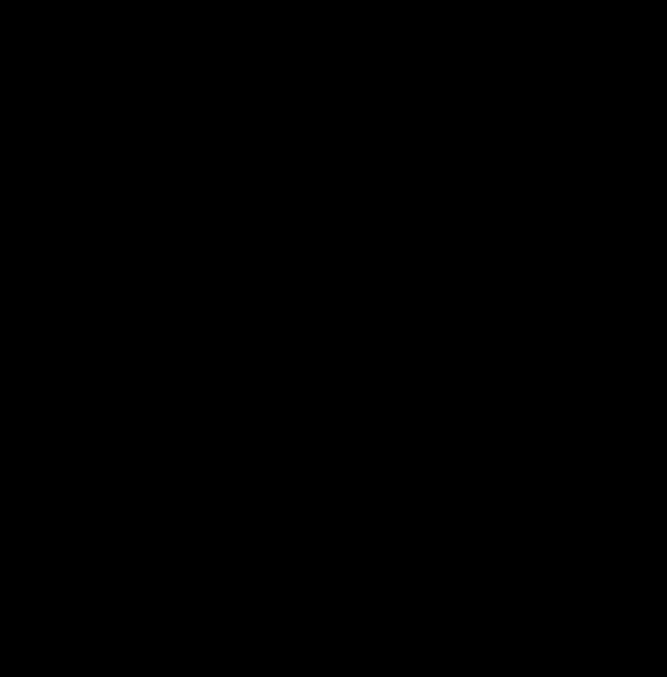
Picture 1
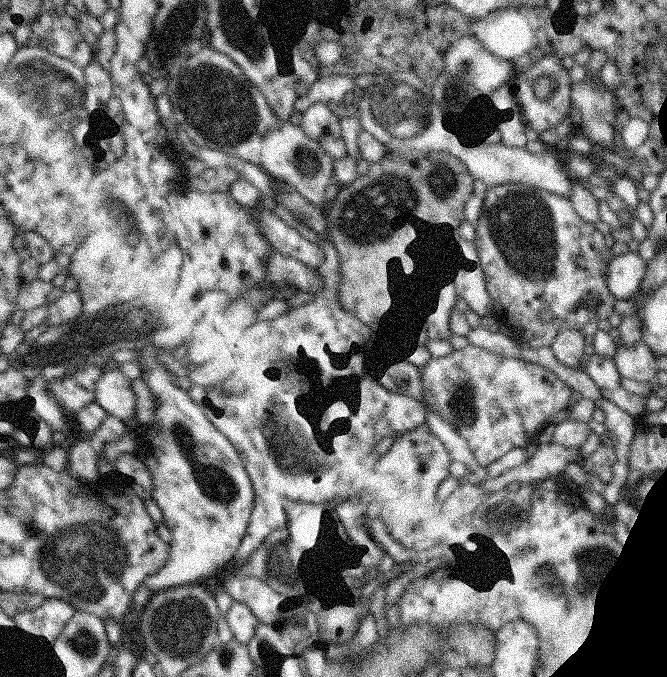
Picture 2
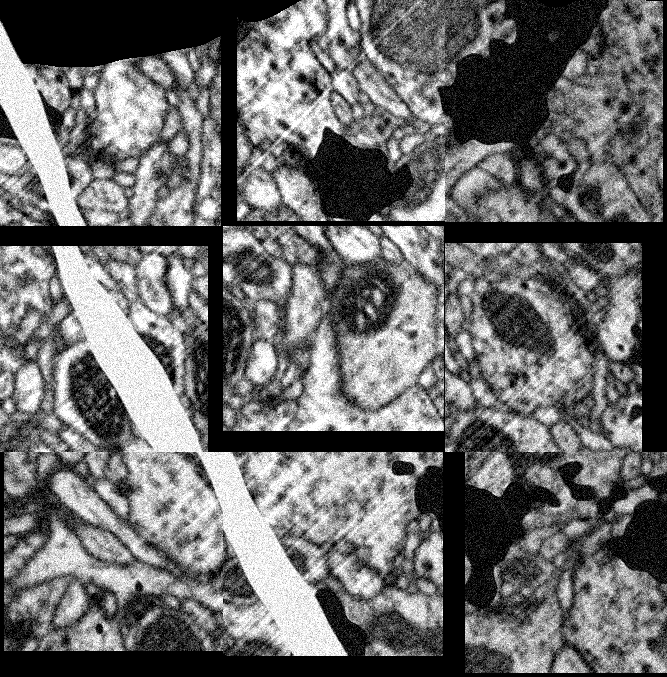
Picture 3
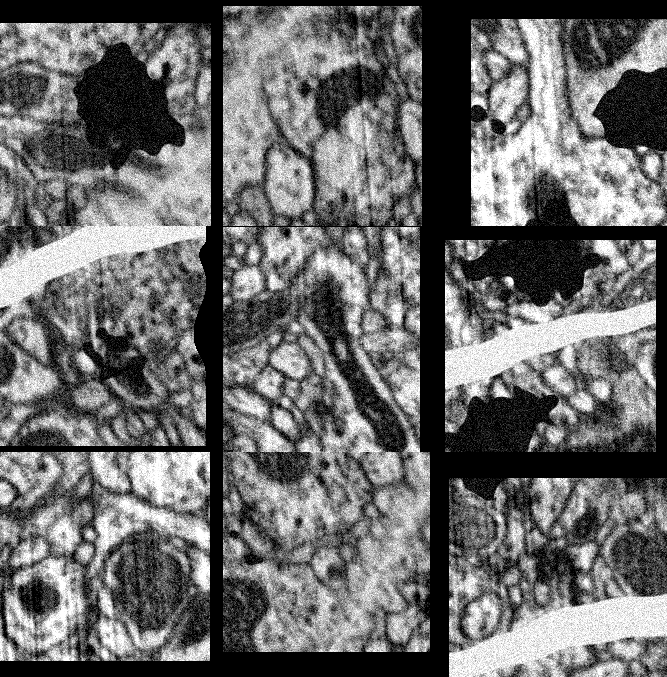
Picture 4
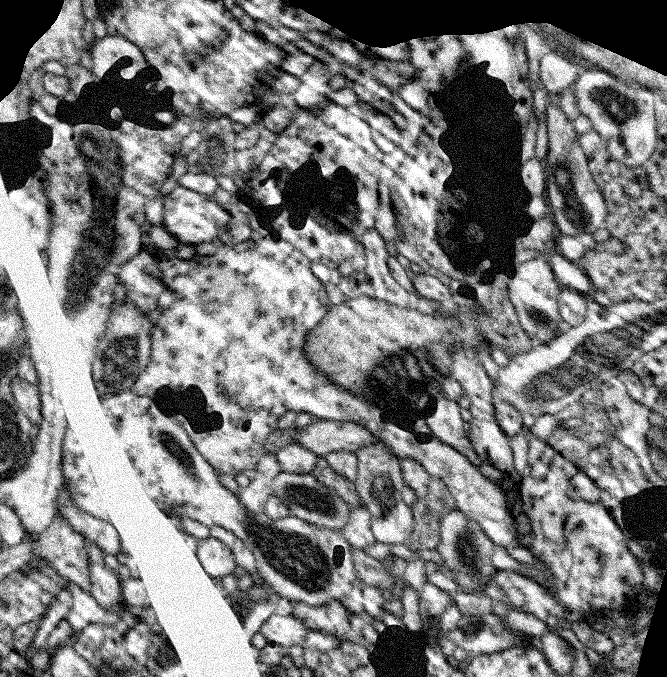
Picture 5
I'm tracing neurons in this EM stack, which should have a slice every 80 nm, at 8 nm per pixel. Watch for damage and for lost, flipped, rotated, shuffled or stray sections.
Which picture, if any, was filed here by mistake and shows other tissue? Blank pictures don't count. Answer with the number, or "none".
none

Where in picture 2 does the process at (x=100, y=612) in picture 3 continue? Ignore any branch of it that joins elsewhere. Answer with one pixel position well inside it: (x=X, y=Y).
(x=78, y=656)

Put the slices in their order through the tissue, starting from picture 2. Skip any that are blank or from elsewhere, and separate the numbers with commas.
2, 4, 5, 3

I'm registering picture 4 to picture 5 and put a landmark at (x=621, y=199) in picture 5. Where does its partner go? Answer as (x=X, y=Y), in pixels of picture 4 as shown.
(x=141, y=330)

